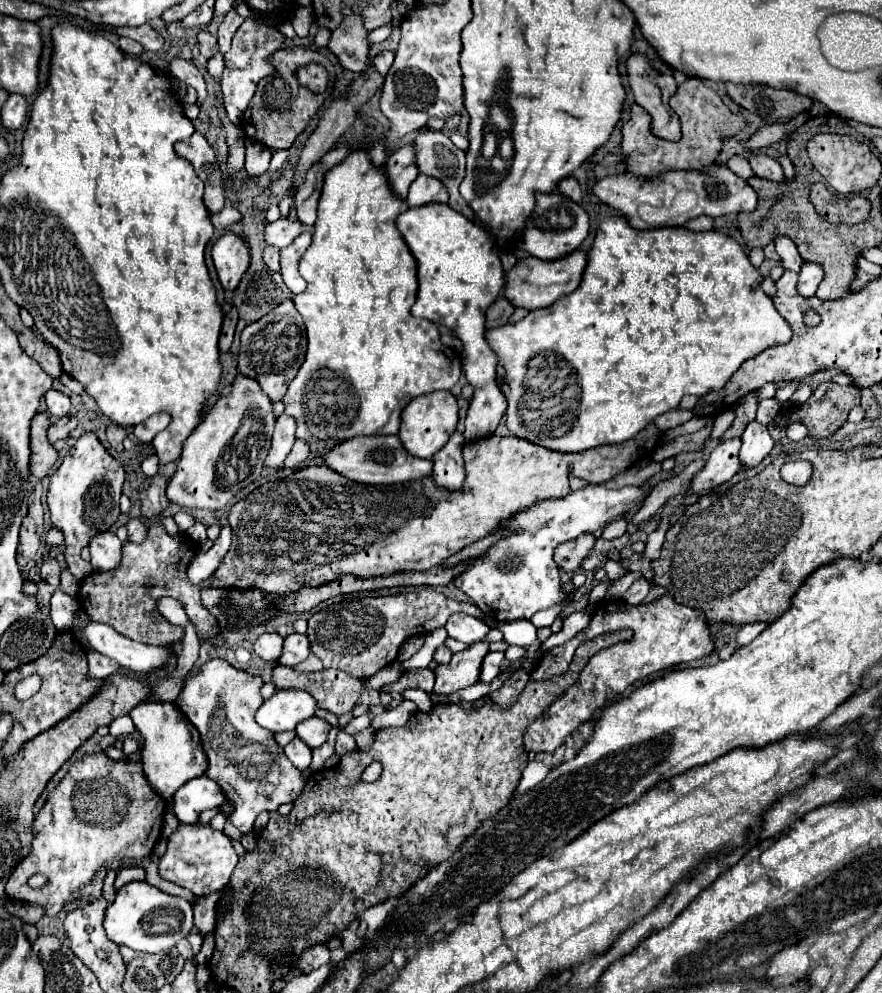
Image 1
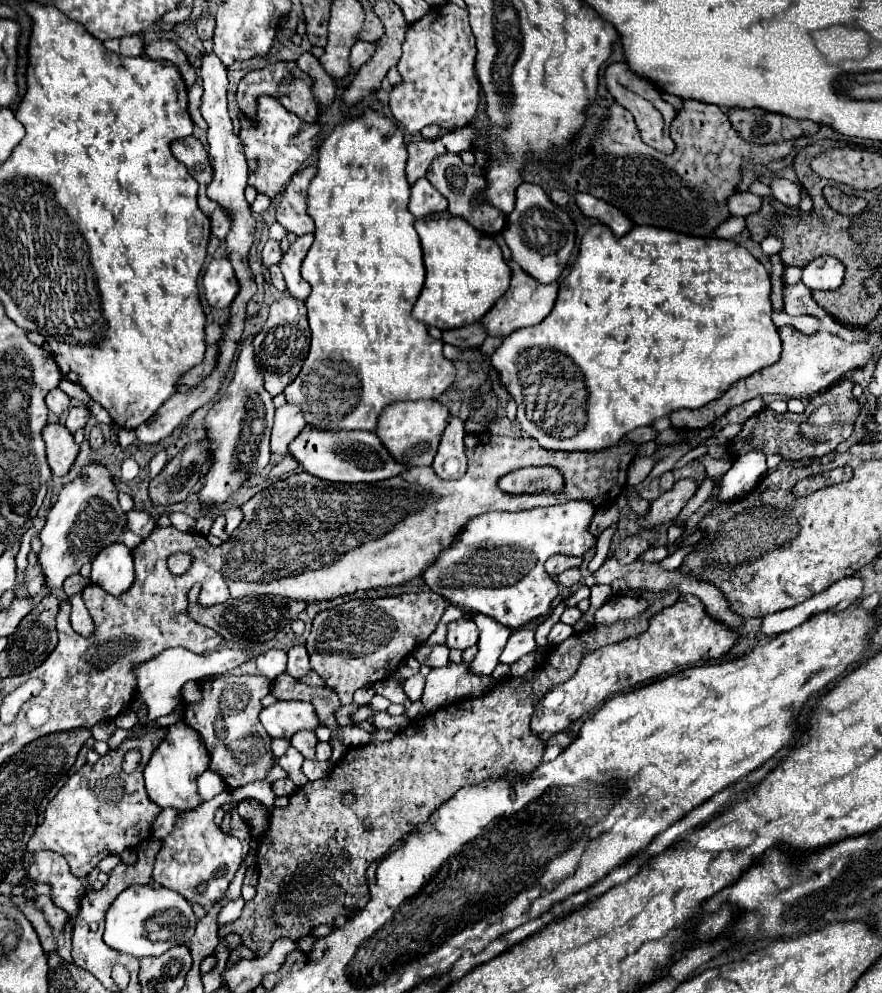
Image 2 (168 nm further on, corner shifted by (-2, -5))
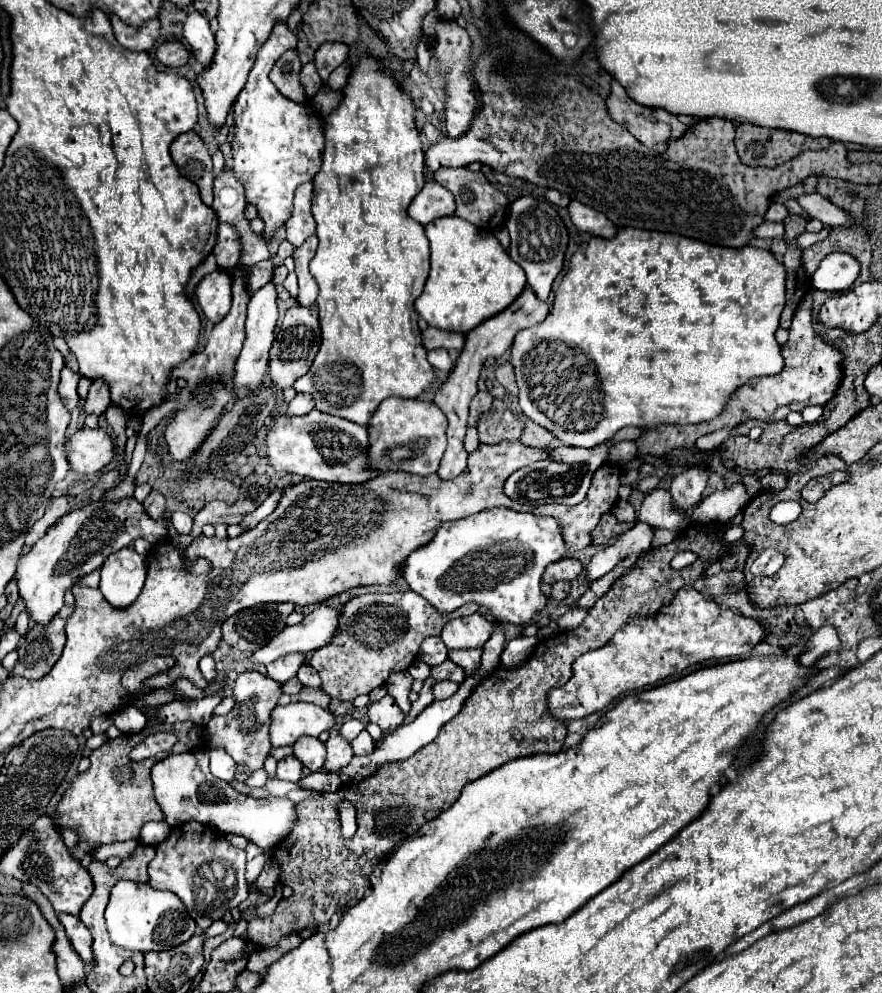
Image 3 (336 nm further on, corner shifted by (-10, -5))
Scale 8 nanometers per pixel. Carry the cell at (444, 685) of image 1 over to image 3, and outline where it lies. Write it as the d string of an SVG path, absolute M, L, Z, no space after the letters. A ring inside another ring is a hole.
M438 681L434 687L432 687L432 693L434 693L434 699L446 699L450 695L454 695L458 689L458 683L454 681Z

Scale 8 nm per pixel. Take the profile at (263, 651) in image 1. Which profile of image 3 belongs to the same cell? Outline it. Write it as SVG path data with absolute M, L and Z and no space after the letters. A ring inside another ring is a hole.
M290 653L286 657L280 657L274 663L266 665L268 677L270 679L276 679L278 683L286 683L288 679L296 677L296 673L298 673L298 669L300 669L300 665L304 661L306 661L306 657L304 655L298 655L298 653Z

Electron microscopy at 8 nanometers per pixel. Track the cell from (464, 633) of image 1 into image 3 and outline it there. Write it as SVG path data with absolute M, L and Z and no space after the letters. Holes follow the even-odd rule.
M474 613L470 617L450 619L442 629L442 641L448 649L468 649L468 647L482 647L490 637L490 621Z

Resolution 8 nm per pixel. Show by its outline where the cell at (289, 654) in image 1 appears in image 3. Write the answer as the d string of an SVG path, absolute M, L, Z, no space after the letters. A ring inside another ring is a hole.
M304 663L304 665L300 667L298 679L300 679L300 683L306 685L306 687L318 687L318 685L320 685L320 675L318 675L318 671L316 671L310 663Z

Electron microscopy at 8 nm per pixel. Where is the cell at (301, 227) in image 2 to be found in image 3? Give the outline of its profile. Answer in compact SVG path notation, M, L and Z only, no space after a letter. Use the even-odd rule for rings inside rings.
M306 181L298 185L294 195L294 211L292 211L292 217L286 221L286 239L294 247L302 245L310 235L316 233L316 221L310 211L312 189L314 189L312 181Z

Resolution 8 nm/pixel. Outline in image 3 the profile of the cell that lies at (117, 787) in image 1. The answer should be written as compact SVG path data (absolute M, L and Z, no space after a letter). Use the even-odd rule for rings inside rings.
M184 721L184 723L160 723L154 727L146 727L140 733L134 735L124 735L118 739L108 741L106 745L102 745L100 749L94 749L90 755L90 769L86 769L84 773L80 773L68 787L68 791L64 793L64 797L60 799L60 803L56 805L56 815L54 815L54 825L56 829L62 833L64 829L72 829L78 835L78 843L76 847L70 849L74 859L82 859L84 855L90 855L96 847L100 845L108 845L108 843L116 843L116 841L128 841L128 839L138 839L142 825L148 819L162 819L162 809L154 799L152 793L152 781L150 781L150 769L154 763L158 763L160 759L164 759L168 753L158 753L156 757L132 763L128 759L128 753L134 745L138 745L144 737L150 735L150 729L154 731L170 731L178 737L178 743L174 745L174 753L184 753L190 751L194 747L200 747L200 743L204 745L204 735L200 731L198 725Z

